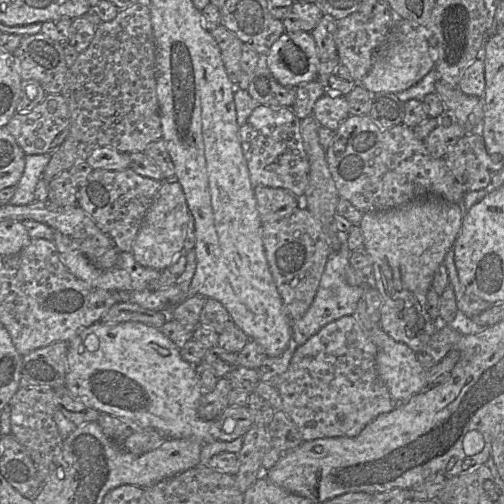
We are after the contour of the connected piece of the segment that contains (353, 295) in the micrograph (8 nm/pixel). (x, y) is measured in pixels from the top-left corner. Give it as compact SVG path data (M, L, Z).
M338 232L338 249L328 256L315 297L305 314L292 321L292 342L297 346L304 344L326 324L345 315L352 315L359 299L366 292L366 285L349 285L345 279L347 265L350 265L350 249L347 245L348 233Z

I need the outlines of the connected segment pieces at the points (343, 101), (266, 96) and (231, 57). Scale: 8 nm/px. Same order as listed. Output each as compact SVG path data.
M325 93L316 101L313 116L320 126L336 132L340 124L350 115L346 96Z
M260 55L257 69L247 89L249 95L261 105L291 108L296 99L297 87L280 84L271 73L266 56Z
M221 24L210 31L210 33L220 49L221 58L229 80L233 84L237 84L240 77L240 61L243 43L236 34Z

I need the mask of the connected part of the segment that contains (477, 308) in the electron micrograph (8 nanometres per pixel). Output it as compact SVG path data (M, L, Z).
M453 246L446 253L443 263L448 272L449 284L452 286L456 296L457 313L463 313L466 317L472 318L493 305L466 292L458 277Z

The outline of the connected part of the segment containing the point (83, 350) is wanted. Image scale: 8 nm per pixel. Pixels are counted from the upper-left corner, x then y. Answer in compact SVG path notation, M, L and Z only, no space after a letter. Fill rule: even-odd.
M135 321L115 325L97 322L79 330L68 342L68 349L65 386L86 406L157 430L169 439L196 438L202 444L217 441L210 435L213 421L202 420L197 414L203 393L194 365L182 358L180 349L160 329Z

